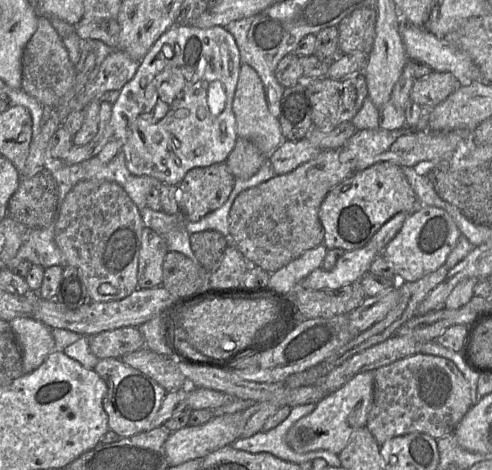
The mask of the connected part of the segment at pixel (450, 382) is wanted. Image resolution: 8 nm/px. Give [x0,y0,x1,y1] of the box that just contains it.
[366,353,473,445]

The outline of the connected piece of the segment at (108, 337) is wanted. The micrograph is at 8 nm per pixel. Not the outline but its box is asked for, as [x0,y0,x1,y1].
[89,327,145,358]

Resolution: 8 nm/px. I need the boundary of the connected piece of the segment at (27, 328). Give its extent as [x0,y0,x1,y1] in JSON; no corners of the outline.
[9,318,55,374]

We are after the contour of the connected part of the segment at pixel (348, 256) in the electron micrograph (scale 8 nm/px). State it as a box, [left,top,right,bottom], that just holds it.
[299,246,382,290]

